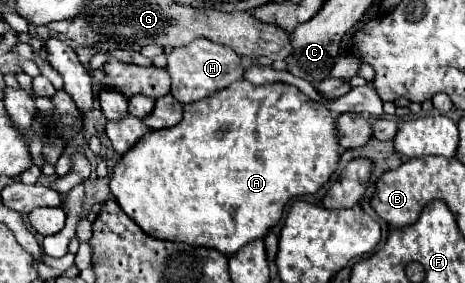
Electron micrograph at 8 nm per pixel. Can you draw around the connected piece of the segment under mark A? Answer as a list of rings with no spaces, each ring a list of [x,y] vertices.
[[[242,79],[242,81],[236,81],[234,85],[218,91],[218,93],[212,93],[210,97],[206,97],[202,101],[194,101],[194,103],[184,105],[184,119],[178,125],[158,129],[158,131],[148,131],[134,147],[130,147],[130,151],[126,151],[122,155],[122,159],[114,167],[114,173],[110,177],[110,191],[114,193],[116,203],[122,207],[122,211],[130,219],[134,219],[136,225],[140,225],[140,229],[146,235],[150,235],[154,239],[162,239],[162,241],[182,241],[182,243],[196,245],[196,247],[218,249],[220,253],[230,257],[240,247],[244,247],[246,243],[250,243],[254,239],[264,237],[270,227],[278,225],[278,221],[284,213],[284,207],[292,197],[316,193],[322,185],[326,185],[326,181],[334,173],[338,159],[340,159],[338,135],[334,133],[334,125],[336,125],[336,117],[322,103],[304,101],[304,95],[296,87],[284,85],[284,83],[270,83],[270,85],[254,87],[246,79]]]

